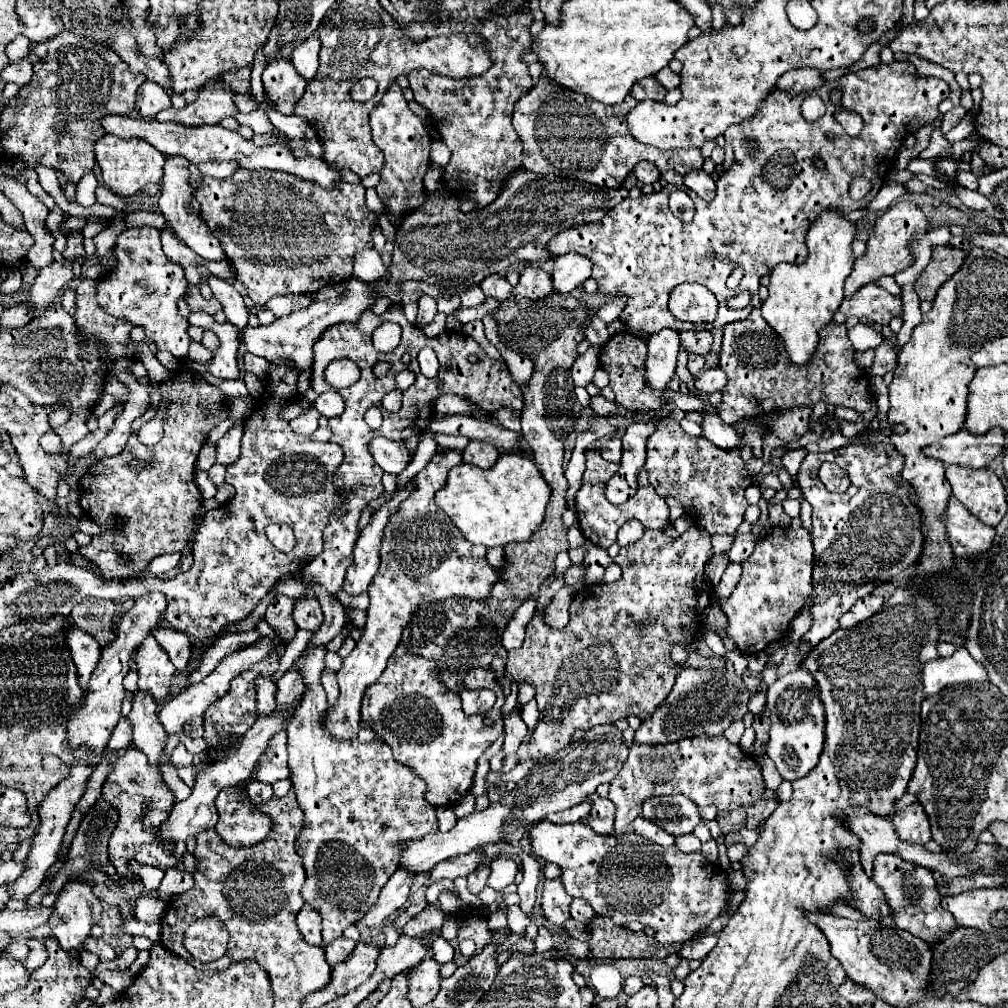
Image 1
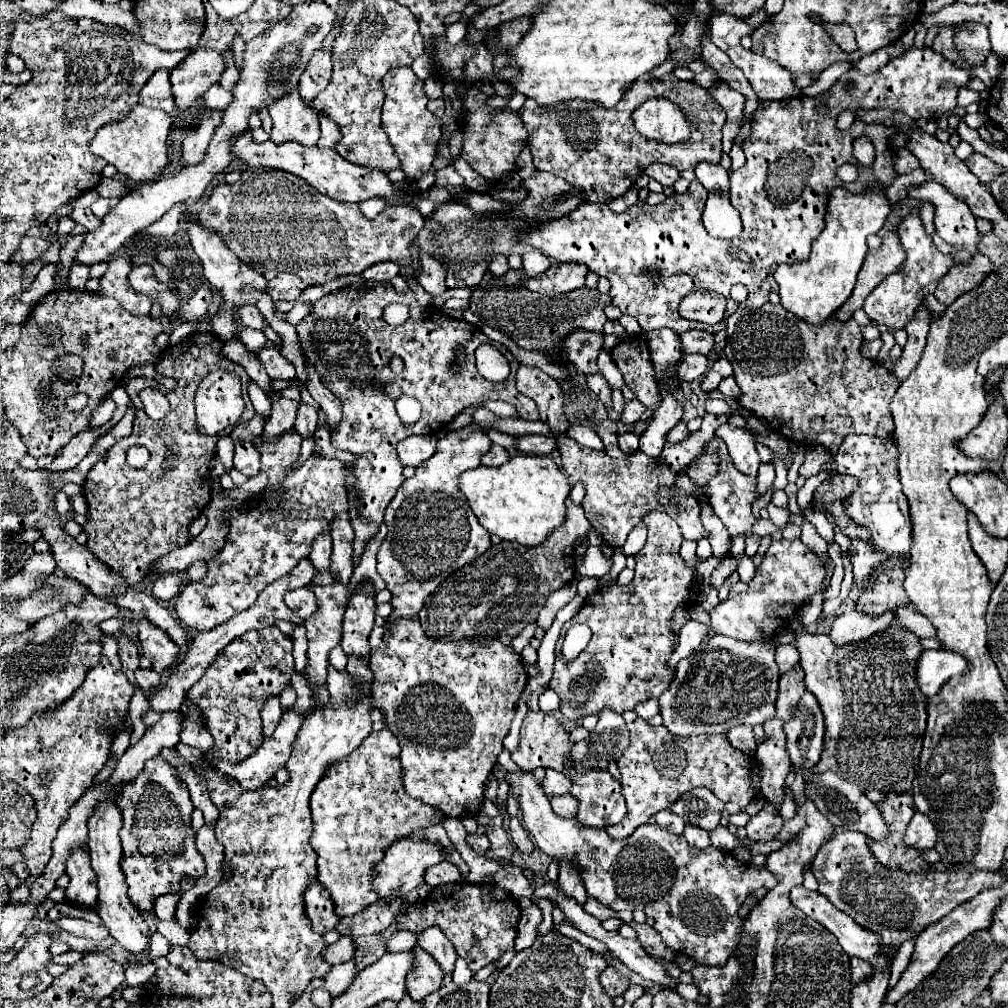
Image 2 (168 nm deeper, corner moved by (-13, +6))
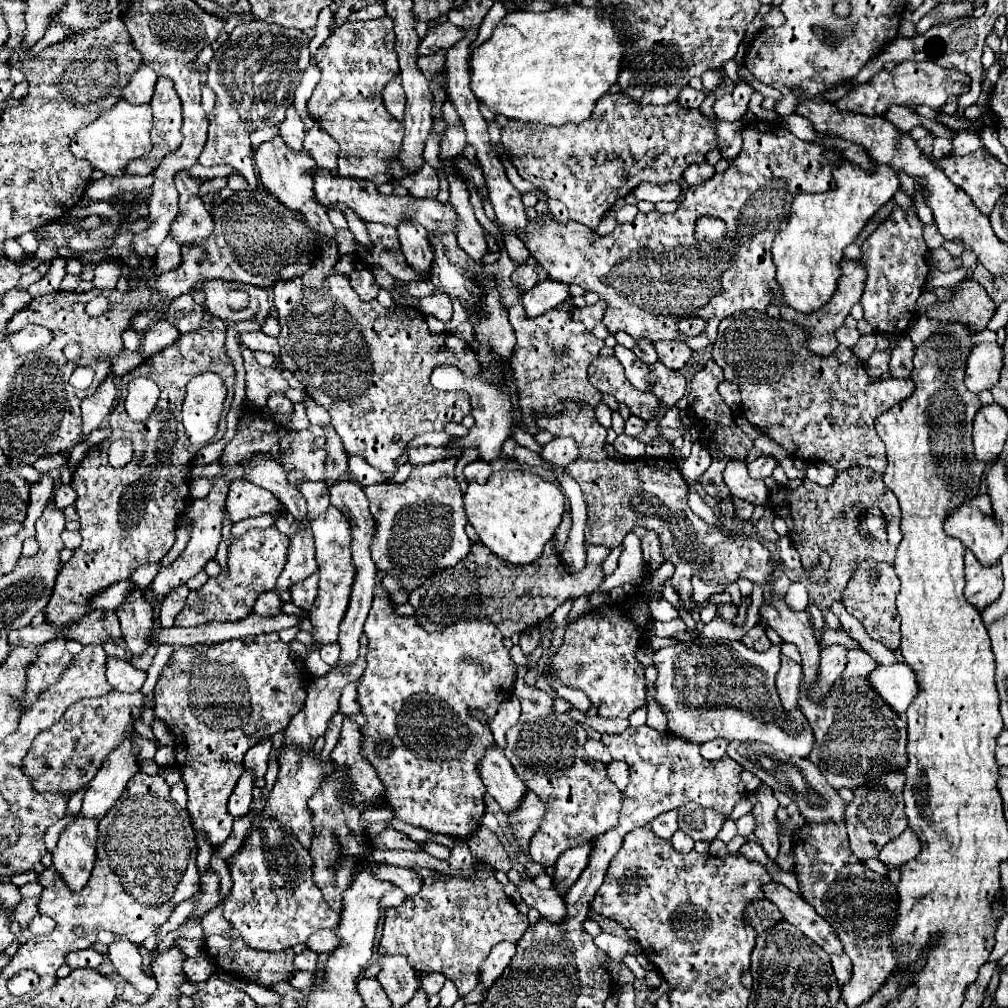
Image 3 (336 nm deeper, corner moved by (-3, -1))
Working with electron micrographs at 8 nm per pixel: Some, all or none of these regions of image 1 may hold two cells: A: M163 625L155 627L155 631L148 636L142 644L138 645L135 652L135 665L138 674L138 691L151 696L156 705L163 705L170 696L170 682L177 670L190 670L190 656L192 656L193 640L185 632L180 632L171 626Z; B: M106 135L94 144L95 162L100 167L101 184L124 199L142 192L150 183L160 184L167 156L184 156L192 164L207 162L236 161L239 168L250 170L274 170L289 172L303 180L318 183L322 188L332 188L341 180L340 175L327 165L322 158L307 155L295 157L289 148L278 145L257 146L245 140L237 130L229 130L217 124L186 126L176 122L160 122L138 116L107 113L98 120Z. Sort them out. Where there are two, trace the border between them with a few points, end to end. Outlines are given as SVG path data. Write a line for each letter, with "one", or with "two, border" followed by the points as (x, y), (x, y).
A: two, border (151, 636), (166, 653), (176, 670)
B: two, border (106, 133), (125, 138), (143, 139), (166, 156)

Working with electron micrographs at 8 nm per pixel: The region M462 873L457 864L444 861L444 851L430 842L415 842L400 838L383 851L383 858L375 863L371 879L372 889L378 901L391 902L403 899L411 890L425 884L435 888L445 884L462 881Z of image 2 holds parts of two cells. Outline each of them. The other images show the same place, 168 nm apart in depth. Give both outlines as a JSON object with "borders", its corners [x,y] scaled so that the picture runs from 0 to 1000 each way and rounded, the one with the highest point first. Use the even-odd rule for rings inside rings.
{"borders":[[[[397,831],[380,844],[380,851],[372,856],[368,872],[369,882],[374,887],[375,894],[388,895],[400,892],[408,883],[421,877],[420,866],[425,859],[431,859],[440,854],[440,844],[427,835],[412,835]]],[[[443,854],[435,855],[431,859],[425,859],[420,866],[421,876],[432,881],[441,877],[451,877],[459,873],[458,866],[453,857]]]]}

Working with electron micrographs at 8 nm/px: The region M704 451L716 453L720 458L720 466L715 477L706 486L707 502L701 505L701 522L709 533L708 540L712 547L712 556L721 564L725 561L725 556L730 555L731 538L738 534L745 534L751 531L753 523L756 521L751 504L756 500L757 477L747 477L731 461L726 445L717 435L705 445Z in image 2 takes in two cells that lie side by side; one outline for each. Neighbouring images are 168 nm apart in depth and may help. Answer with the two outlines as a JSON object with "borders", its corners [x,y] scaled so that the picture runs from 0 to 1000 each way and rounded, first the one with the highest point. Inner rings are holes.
{"borders":[[[[708,432],[707,436],[699,441],[698,447],[710,449],[714,454],[713,466],[704,477],[704,480],[700,482],[701,498],[704,504],[721,523],[721,527],[726,533],[745,527],[745,523],[750,517],[745,507],[745,500],[750,496],[751,473],[741,473],[741,471],[733,469],[733,466],[729,465],[720,441],[711,432]]],[[[702,498],[694,499],[695,501],[695,518],[697,523],[703,529],[702,536],[706,543],[706,552],[709,553],[715,560],[719,557],[719,552],[724,551],[725,534],[726,532],[721,527],[714,514],[709,511],[709,508],[704,504]]]]}

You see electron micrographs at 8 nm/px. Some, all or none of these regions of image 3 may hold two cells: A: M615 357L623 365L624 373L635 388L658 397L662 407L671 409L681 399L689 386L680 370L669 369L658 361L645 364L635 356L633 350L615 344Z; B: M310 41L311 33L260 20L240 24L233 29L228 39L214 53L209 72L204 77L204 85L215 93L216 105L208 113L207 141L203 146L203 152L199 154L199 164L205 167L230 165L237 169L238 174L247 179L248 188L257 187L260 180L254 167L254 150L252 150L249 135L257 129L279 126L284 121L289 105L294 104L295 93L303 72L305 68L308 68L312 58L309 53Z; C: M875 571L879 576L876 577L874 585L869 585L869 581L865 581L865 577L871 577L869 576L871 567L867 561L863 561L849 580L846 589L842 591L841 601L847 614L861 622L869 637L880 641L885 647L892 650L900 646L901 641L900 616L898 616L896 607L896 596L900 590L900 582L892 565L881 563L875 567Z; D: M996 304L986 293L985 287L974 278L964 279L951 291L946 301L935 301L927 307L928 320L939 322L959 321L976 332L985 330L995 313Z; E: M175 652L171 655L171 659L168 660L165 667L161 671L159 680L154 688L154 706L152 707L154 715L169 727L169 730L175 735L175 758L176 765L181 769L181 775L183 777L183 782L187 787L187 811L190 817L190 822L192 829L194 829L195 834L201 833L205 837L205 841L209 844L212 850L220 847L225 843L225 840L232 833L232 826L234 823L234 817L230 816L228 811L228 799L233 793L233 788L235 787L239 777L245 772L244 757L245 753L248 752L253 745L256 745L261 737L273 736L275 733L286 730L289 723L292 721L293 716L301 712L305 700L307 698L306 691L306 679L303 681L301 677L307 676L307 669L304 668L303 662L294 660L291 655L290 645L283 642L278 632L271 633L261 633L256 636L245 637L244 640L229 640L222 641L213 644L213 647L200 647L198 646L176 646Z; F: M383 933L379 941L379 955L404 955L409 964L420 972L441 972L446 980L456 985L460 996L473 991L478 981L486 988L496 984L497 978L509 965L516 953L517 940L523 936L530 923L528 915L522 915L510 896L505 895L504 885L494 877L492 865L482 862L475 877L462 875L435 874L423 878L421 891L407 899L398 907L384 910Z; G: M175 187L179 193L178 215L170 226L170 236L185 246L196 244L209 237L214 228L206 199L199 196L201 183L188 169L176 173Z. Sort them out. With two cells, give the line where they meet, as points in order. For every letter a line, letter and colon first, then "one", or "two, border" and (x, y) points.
A: one
B: one
C: one
D: one
E: one
F: two, border (515, 942), (510, 940), (500, 941), (488, 953), (480, 965), (479, 980)
G: one

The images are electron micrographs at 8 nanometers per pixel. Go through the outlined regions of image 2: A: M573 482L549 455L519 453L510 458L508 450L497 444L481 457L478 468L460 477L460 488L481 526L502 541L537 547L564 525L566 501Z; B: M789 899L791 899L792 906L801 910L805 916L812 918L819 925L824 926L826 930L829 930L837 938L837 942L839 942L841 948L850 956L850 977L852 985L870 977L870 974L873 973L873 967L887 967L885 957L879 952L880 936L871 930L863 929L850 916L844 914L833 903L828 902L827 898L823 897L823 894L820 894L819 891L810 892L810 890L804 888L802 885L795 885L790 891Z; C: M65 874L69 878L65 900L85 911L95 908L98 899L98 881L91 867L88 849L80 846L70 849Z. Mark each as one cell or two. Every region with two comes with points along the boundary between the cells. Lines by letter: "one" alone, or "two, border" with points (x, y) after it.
A: two, border (510, 459), (497, 466), (480, 465)
B: two, border (850, 957), (861, 957), (872, 967)
C: one

